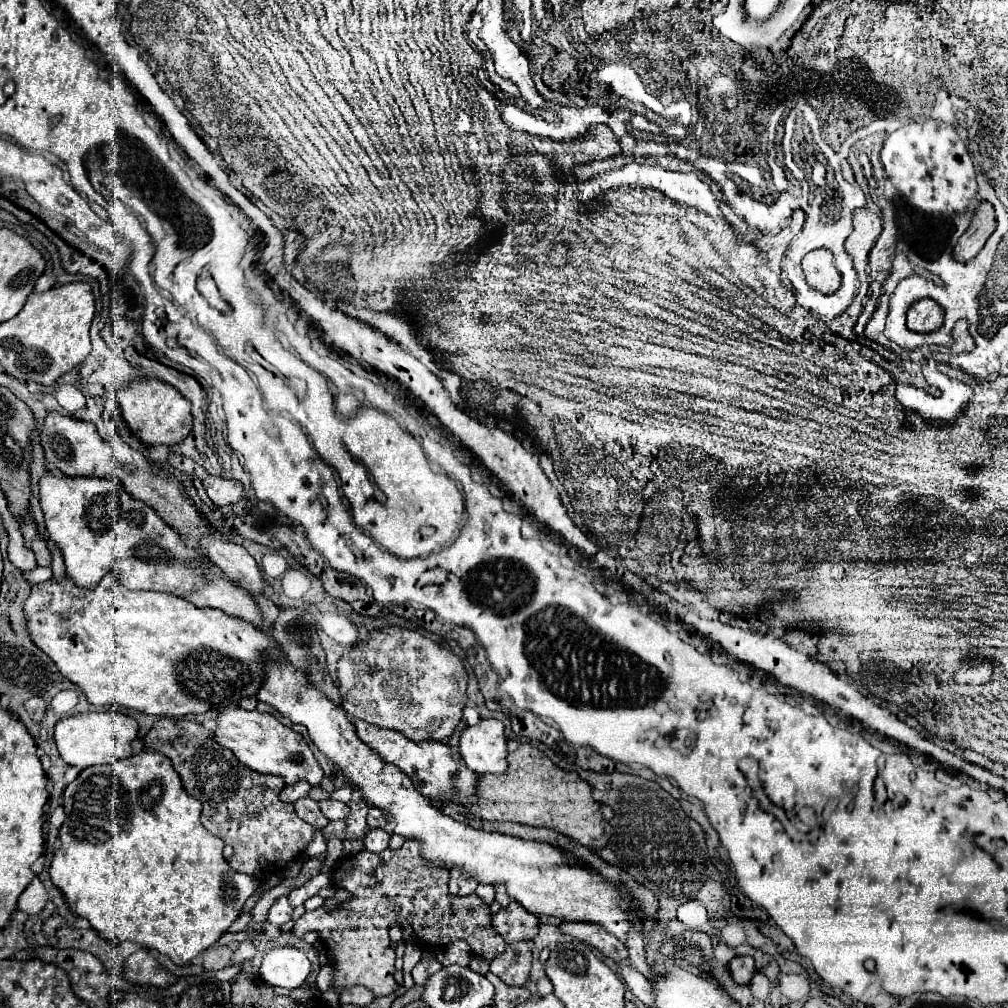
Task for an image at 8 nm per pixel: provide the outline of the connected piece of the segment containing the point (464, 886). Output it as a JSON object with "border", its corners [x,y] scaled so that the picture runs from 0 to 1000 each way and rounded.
{"border":[[[446,866],[446,886],[448,888],[466,888],[474,880],[470,870],[458,870],[458,866]]]}

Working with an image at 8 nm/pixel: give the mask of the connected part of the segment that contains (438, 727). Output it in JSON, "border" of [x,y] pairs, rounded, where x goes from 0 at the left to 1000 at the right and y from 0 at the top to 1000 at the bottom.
{"border":[[[383,622],[369,626],[365,634],[349,640],[335,658],[335,674],[337,674],[337,689],[343,691],[339,697],[345,705],[347,713],[363,713],[369,719],[395,723],[409,735],[440,735],[448,729],[450,721],[458,713],[458,703],[462,699],[462,678],[464,668],[458,656],[446,646],[437,642],[437,638],[419,632],[413,626]]]}

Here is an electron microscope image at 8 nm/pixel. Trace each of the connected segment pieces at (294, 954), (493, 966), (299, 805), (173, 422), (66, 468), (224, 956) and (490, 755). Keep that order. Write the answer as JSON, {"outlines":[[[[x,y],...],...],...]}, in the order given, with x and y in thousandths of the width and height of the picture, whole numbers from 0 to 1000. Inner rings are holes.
{"outlines":[[[[272,939],[262,945],[258,969],[274,979],[294,981],[300,979],[308,965],[308,953],[300,941]]],[[[510,934],[502,943],[486,955],[486,963],[494,967],[502,977],[520,977],[526,969],[528,945],[524,934]]],[[[302,791],[302,793],[296,793],[296,795],[292,797],[292,801],[294,801],[296,811],[298,811],[300,814],[308,816],[310,820],[321,822],[321,820],[325,818],[325,813],[323,813],[323,811],[319,809],[319,805],[315,803],[315,795],[310,795],[310,793]]],[[[139,376],[115,388],[119,408],[129,428],[145,441],[175,441],[187,434],[190,428],[188,400],[163,378],[157,376]]],[[[52,408],[46,412],[46,418],[40,424],[40,439],[44,443],[48,463],[58,465],[60,469],[63,469],[67,473],[105,473],[105,475],[111,475],[113,465],[117,465],[109,439],[105,439],[97,432],[93,420],[89,420],[89,418],[62,414],[58,408]]],[[[208,939],[202,945],[202,961],[204,963],[216,963],[216,961],[220,961],[228,955],[228,949],[230,949],[230,941],[226,941],[226,939]]],[[[476,713],[456,729],[456,749],[464,763],[474,769],[500,767],[502,755],[502,729],[500,719],[494,713]]]]}

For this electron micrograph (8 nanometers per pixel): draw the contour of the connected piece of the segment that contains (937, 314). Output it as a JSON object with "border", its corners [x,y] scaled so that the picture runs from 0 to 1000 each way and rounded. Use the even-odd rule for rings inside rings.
{"border":[[[913,297],[901,307],[901,326],[911,330],[923,330],[935,324],[937,309],[925,297]]]}

